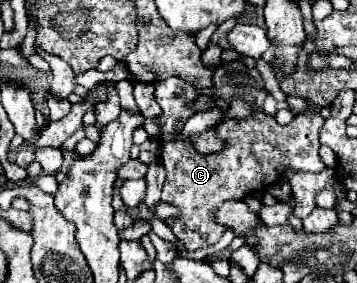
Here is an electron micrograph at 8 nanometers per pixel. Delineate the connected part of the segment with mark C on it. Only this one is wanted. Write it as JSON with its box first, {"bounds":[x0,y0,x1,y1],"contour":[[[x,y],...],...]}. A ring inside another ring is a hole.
{"bounds":[156,77,326,251],"contour":[[[170,77],[156,83],[156,101],[164,111],[160,115],[162,117],[160,163],[166,169],[162,199],[166,199],[166,203],[180,207],[182,217],[168,223],[168,227],[190,251],[214,245],[226,231],[226,227],[214,221],[214,213],[220,203],[228,199],[242,199],[250,193],[270,187],[286,173],[286,167],[310,173],[320,173],[326,167],[319,155],[319,133],[324,119],[316,111],[308,111],[308,115],[298,115],[292,123],[284,127],[278,125],[276,119],[266,113],[252,113],[246,119],[224,119],[218,123],[216,131],[222,139],[226,139],[226,147],[214,155],[196,155],[192,143],[174,133],[176,121],[186,121],[196,113],[192,107],[194,99],[196,99],[194,87],[180,77]],[[178,87],[184,89],[184,95],[176,95]]]}

